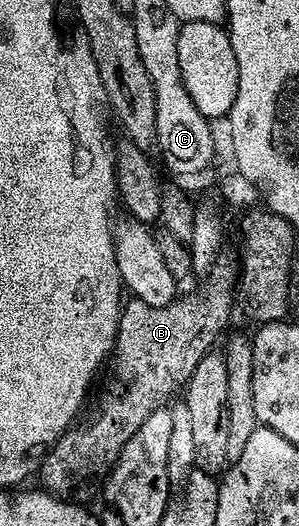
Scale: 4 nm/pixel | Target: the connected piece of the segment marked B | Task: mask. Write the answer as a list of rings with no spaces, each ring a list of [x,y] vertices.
[[[226,255],[220,256],[207,276],[202,278],[200,285],[203,286],[200,287],[196,297],[180,296],[164,309],[151,309],[147,303],[141,303],[141,299],[136,297],[131,297],[122,306],[119,314],[119,330],[115,336],[113,350],[115,366],[111,369],[111,382],[108,383],[107,390],[100,395],[99,406],[96,407],[87,429],[78,429],[78,427],[68,429],[48,449],[37,474],[37,480],[40,481],[38,484],[46,492],[63,501],[76,503],[91,503],[87,501],[93,500],[95,496],[98,498],[125,443],[133,439],[141,423],[145,423],[145,419],[149,419],[153,411],[164,408],[172,400],[170,397],[178,389],[180,392],[186,386],[187,380],[193,375],[193,367],[197,367],[197,363],[201,363],[201,359],[216,348],[215,340],[219,336],[220,338],[224,336],[223,328],[231,321],[231,304],[234,301],[236,304],[237,301],[236,262],[234,265]]]

